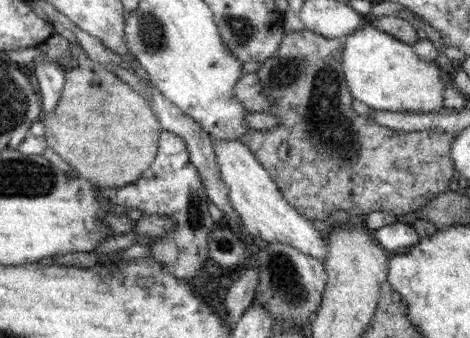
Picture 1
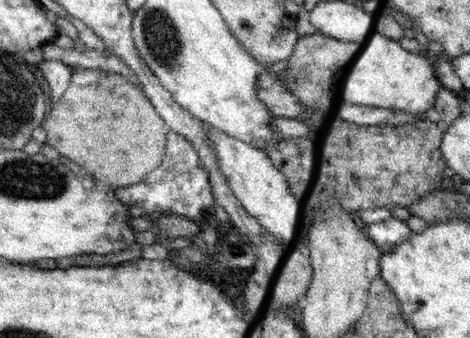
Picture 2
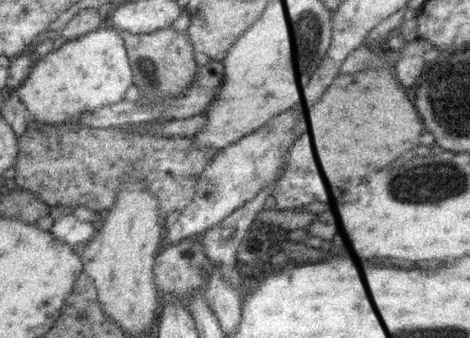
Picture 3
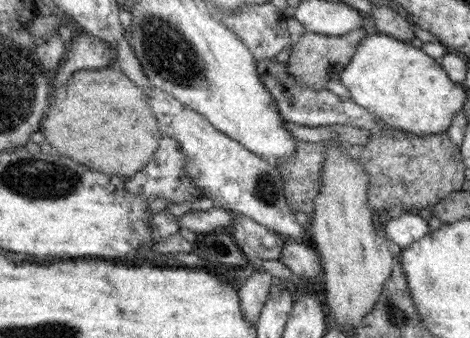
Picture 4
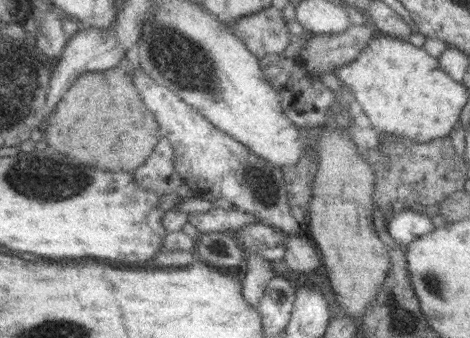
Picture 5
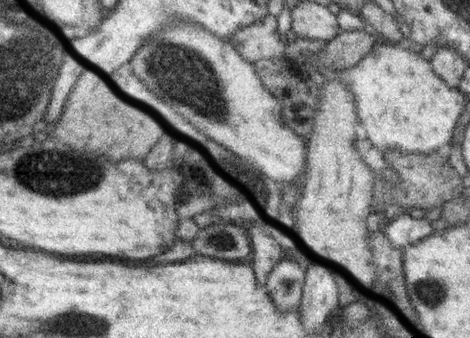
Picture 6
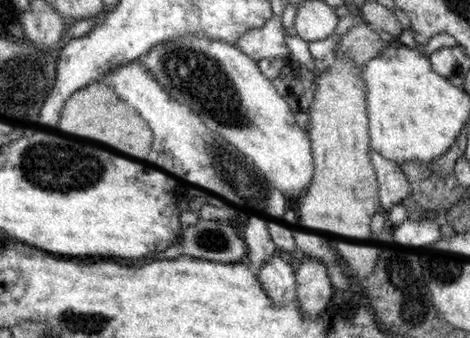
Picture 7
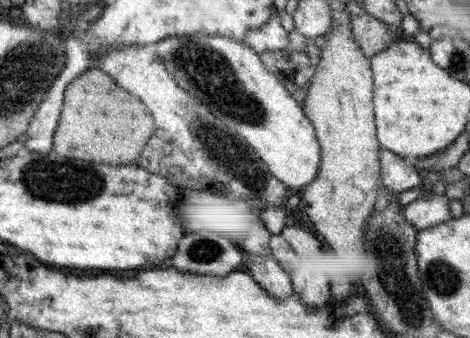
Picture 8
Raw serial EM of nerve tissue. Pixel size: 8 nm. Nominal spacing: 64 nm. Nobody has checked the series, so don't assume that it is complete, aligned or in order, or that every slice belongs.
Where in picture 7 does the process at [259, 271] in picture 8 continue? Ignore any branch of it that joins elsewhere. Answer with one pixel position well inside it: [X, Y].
[281, 282]

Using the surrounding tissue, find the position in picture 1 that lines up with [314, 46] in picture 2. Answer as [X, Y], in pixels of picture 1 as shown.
[301, 43]

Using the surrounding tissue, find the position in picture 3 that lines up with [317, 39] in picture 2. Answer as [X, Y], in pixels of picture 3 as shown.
[171, 34]

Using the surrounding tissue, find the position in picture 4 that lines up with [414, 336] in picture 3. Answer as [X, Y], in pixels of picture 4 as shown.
[47, 333]

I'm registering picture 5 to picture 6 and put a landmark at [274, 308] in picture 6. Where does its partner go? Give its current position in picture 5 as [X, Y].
[265, 319]

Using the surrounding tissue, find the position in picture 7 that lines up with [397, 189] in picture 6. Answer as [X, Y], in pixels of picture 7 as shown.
[400, 196]

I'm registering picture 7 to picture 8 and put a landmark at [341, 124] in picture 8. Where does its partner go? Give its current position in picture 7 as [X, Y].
[339, 132]

